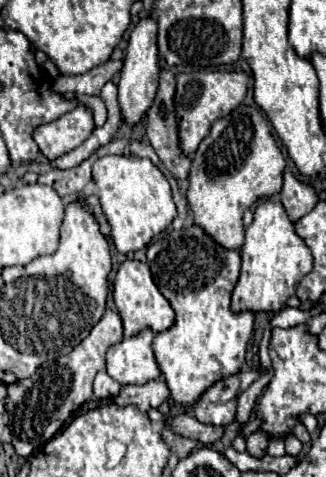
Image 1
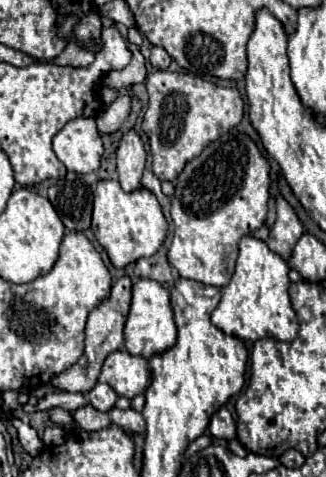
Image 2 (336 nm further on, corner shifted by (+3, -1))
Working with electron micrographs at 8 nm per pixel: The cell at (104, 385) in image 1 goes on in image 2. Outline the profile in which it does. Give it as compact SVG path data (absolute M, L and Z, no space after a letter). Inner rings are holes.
M97 382L95 388L87 396L89 396L91 406L95 406L99 412L111 410L117 402L117 394L113 392L113 388L109 384L101 384L101 382Z

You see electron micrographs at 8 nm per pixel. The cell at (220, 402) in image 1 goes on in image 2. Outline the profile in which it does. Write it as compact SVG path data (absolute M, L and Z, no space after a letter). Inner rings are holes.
M221 408L213 418L211 418L211 424L209 424L209 432L215 436L215 438L223 438L223 440L233 440L237 436L237 424L231 416L231 412L227 408Z

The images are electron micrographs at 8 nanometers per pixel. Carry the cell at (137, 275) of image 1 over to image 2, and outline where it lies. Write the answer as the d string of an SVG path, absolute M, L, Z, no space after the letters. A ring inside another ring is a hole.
M139 278L133 284L133 302L131 302L131 312L125 324L125 348L133 356L143 356L151 358L155 354L163 354L165 350L173 348L177 340L177 326L173 320L173 310L169 304L169 290L161 286L155 280Z

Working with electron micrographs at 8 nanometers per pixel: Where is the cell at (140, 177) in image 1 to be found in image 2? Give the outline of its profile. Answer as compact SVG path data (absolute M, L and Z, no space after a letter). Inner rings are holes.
M101 180L93 196L95 200L91 230L115 268L125 268L143 256L153 256L161 248L167 236L167 220L157 198L149 190L139 188L135 192L123 192L117 180Z

